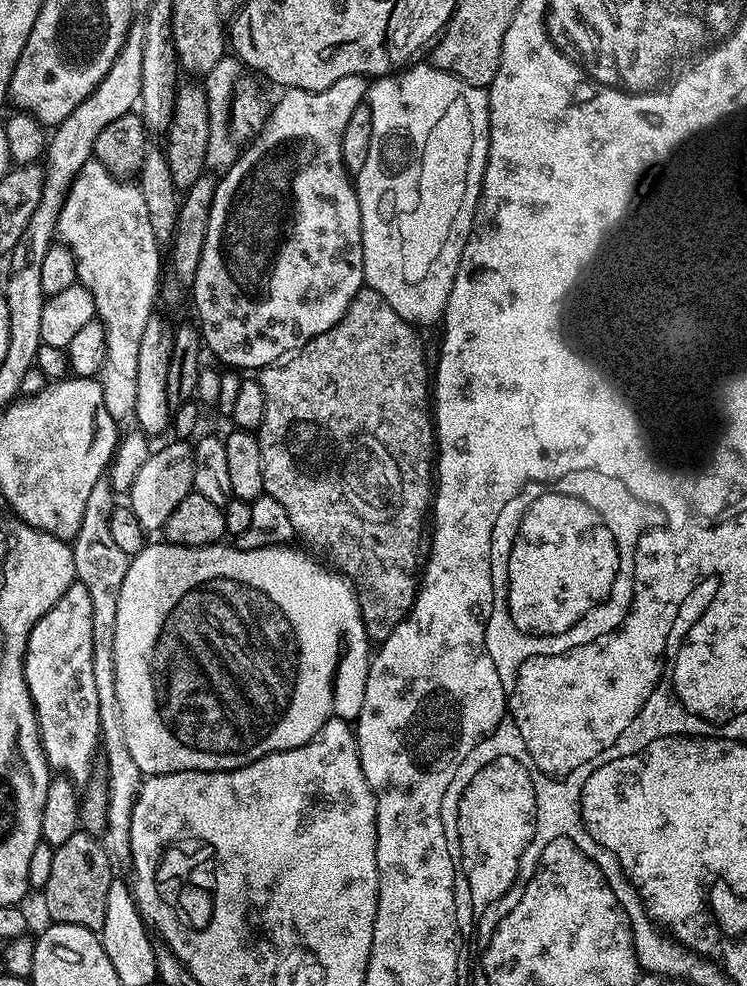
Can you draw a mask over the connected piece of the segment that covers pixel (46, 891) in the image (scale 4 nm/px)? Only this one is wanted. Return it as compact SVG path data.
M79 830L66 842L54 848L54 862L50 869L50 878L42 890L44 908L48 911L48 920L57 924L82 926L86 930L100 933L102 922L106 922L106 894L110 891L110 882L114 879L114 863L104 849L103 843L95 835Z

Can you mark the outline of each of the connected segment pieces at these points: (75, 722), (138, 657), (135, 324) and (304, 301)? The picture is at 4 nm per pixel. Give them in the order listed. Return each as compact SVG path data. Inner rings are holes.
M79 582L72 584L70 590L66 590L58 602L54 602L51 610L38 618L34 630L30 630L24 654L24 678L36 711L40 745L46 762L53 773L67 777L77 786L89 783L87 780L92 776L92 763L98 760L98 749L101 747L98 691L93 675L92 617L89 591Z
M167 542L160 544L149 543L138 555L131 557L129 570L122 579L121 593L118 594L117 626L114 633L114 687L117 690L118 707L122 710L123 733L126 736L126 747L134 758L145 777L161 776L171 772L228 772L231 768L241 768L258 758L262 758L271 752L285 752L291 748L302 746L310 742L320 733L320 728L333 717L349 722L355 721L356 715L362 710L362 698L366 694L366 678L368 677L368 665L370 663L370 641L368 631L364 625L364 619L360 613L360 598L352 587L351 580L347 576L333 570L327 563L314 558L311 551L303 547L279 544L278 546L266 546L258 550L238 550L231 543L207 544L206 546L178 546Z
M95 158L88 160L86 166L78 170L66 194L58 214L55 235L59 243L72 251L76 263L76 279L92 295L96 319L105 330L106 354L98 379L106 410L110 418L114 418L117 429L131 429L136 422L134 398L138 391L138 346L142 342L142 330L146 330L146 322L154 314L155 308L152 307L158 304L162 283L162 244L156 240L153 227L150 226L146 200L139 183L115 176Z
M347 76L346 78L338 78L338 82L334 82L334 86L330 86L326 90L321 92L315 92L314 90L298 90L297 88L289 88L281 91L280 101L275 105L271 105L268 118L264 123L263 128L260 129L258 135L247 145L248 148L232 165L228 168L228 173L224 177L219 177L216 180L216 189L214 190L214 198L212 199L212 205L210 206L210 214L208 215L208 225L206 226L206 242L202 246L202 262L198 262L198 274L194 278L190 289L190 300L196 303L196 316L198 319L198 327L202 333L202 344L205 349L208 348L226 364L229 369L243 370L242 368L253 368L253 370L259 370L264 368L268 364L277 363L281 358L287 357L289 354L296 351L306 342L310 342L314 338L318 338L318 334L326 334L326 330L333 328L338 321L346 314L346 310L350 306L350 302L353 298L360 293L361 288L365 287L364 283L364 263L362 262L362 214L360 213L360 207L358 206L358 198L356 197L355 183L350 179L350 173L346 165L344 165L344 159L342 158L342 133L346 130L346 122L350 122L350 114L354 114L354 110L359 104L365 103L368 95L369 81L363 76Z

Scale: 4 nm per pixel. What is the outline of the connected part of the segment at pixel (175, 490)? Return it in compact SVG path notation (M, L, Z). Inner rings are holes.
M173 439L169 448L149 451L142 470L134 478L134 486L126 494L127 507L132 509L134 518L143 526L145 533L159 533L164 527L166 518L174 514L178 502L194 491L194 454L193 445L187 439Z

